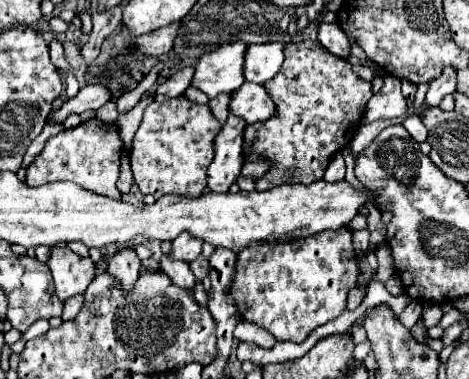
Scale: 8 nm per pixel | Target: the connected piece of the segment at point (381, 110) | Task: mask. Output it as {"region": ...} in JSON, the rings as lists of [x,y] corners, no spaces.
{"region":[[[385,75],[385,85],[379,93],[375,93],[365,111],[365,121],[373,123],[377,119],[397,119],[407,113],[407,101],[401,93],[401,81]]]}

